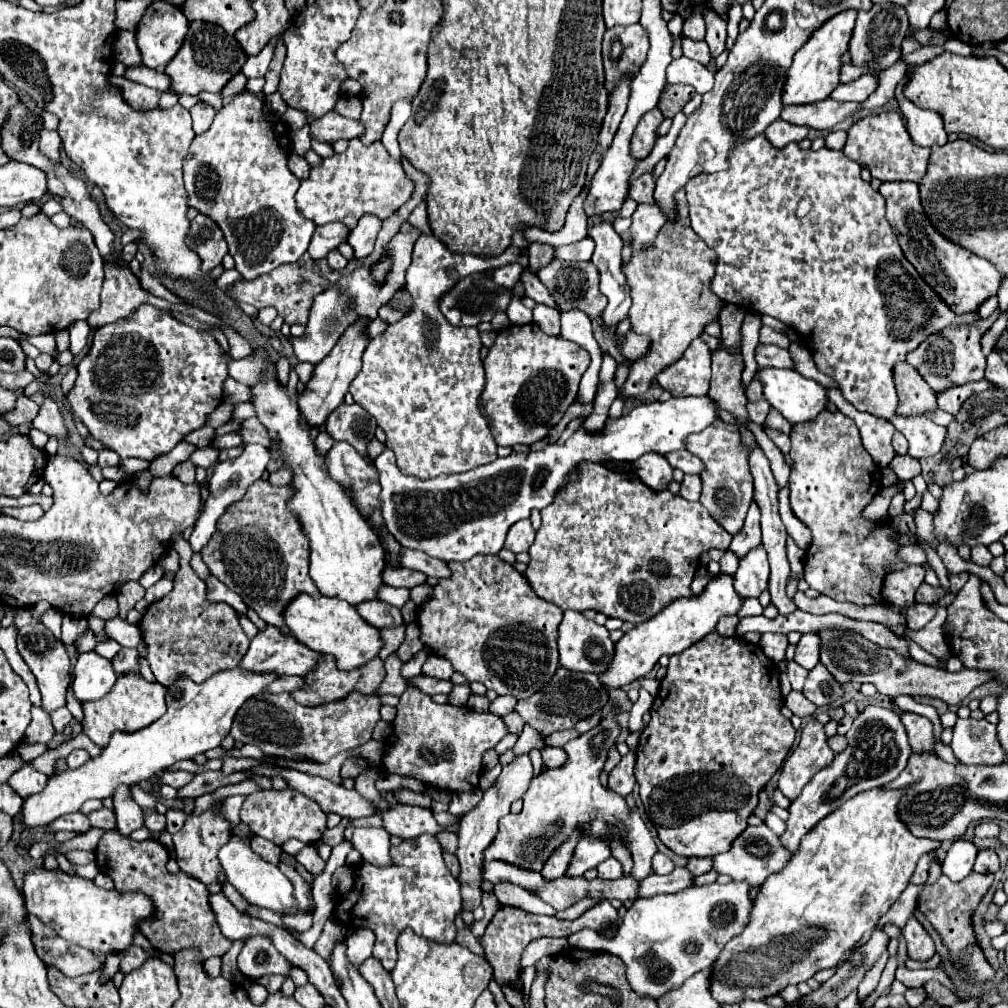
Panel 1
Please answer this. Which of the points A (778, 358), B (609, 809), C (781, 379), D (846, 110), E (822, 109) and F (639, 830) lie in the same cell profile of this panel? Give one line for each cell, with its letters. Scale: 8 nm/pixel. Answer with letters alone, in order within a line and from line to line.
A
B F
C
D E

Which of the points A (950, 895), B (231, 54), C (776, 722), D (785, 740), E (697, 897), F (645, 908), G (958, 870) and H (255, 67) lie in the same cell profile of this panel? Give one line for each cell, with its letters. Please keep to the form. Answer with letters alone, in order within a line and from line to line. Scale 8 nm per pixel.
A
B
C D
E F
G
H

